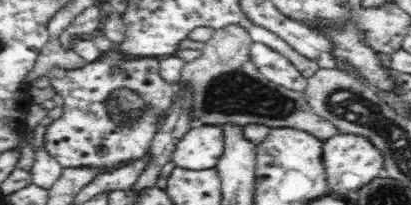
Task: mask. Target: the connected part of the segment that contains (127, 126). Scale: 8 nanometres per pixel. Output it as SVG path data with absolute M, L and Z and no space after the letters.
M113 48L83 68L68 71L61 67L52 68L48 75L49 82L53 90L65 98L65 108L59 120L46 121L44 149L63 168L107 168L148 154L150 142L163 118L169 114L176 96L175 85L165 81L158 73L160 61L161 58L157 57L125 59L117 48Z

